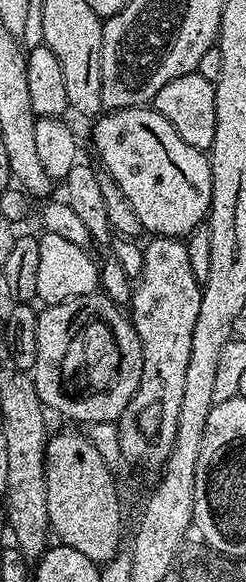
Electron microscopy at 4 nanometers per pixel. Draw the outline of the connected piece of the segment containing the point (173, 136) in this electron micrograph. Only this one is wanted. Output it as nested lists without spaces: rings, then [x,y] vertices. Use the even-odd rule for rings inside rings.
[[[153,107],[107,111],[94,125],[91,141],[107,168],[104,169],[106,176],[113,178],[117,187],[125,191],[125,199],[129,199],[133,211],[137,211],[137,219],[141,219],[148,234],[183,239],[197,226],[204,224],[211,208],[211,163],[204,150],[189,147],[189,143],[173,131],[173,123],[169,123],[169,119]]]

